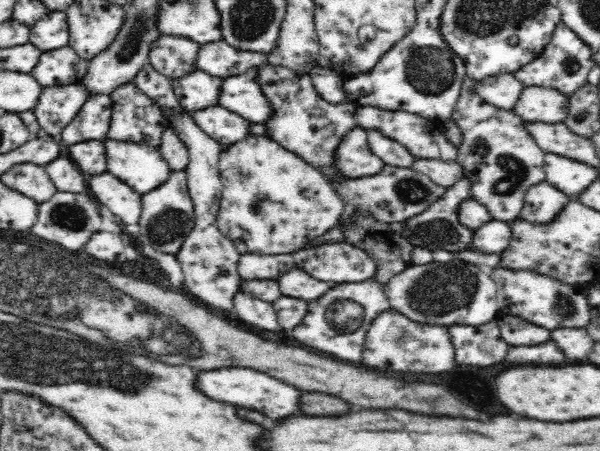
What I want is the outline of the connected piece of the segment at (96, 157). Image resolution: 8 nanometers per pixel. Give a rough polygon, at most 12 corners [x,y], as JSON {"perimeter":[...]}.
{"perimeter":[[102,140],[72,144],[68,153],[84,174],[107,171]]}

